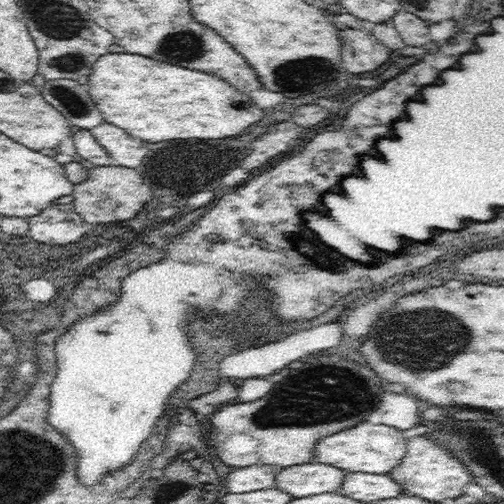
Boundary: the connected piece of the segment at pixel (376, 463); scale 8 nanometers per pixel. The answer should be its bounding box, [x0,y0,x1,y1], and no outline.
[313,422,406,474]

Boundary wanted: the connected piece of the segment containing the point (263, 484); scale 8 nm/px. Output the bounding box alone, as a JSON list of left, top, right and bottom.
[225,466,276,494]

